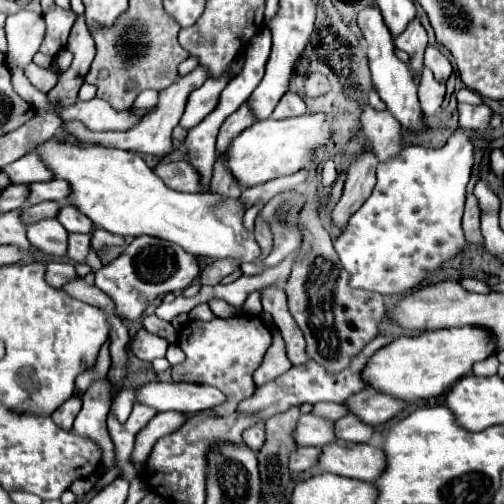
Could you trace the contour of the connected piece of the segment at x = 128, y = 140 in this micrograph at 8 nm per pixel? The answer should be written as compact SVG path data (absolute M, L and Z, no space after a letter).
M197 66L191 74L179 78L173 86L165 88L159 92L159 102L157 106L145 114L133 128L125 130L125 132L91 132L87 130L85 126L81 126L79 122L67 122L67 130L79 138L79 140L85 140L85 142L97 142L97 144L103 144L103 146L109 146L109 148L121 148L121 150L133 150L133 152L143 152L143 154L153 154L157 158L165 158L165 154L171 154L173 148L171 148L171 132L173 128L179 124L181 116L183 116L183 110L185 110L185 100L187 96L199 88L203 82L207 80L207 70L203 66Z

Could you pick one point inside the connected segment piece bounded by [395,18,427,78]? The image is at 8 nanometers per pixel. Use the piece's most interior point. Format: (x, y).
(414, 40)

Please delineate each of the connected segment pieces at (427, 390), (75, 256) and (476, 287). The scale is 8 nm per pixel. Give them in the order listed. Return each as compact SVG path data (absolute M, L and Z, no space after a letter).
M479 326L429 330L417 336L401 336L369 360L365 368L365 382L375 390L397 394L397 398L407 398L409 402L421 398L427 400L445 394L455 382L459 382L461 376L471 374L475 362L481 362L493 354L497 354L497 338Z
M69 234L69 240L67 240L67 252L71 252L71 260L83 264L85 262L85 256L89 252L89 246L91 246L91 234Z
M465 278L463 282L459 282L467 292L481 292L481 294L487 294L487 292L491 292L491 288L489 286L485 286L483 282L479 282L479 280L475 280L475 278Z

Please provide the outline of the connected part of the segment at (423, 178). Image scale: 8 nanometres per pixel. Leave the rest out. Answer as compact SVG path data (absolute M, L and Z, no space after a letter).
M455 130L443 148L405 146L399 156L381 162L373 194L335 240L335 250L351 274L351 286L405 296L455 258L465 246L461 216L471 168L473 144L463 130Z

